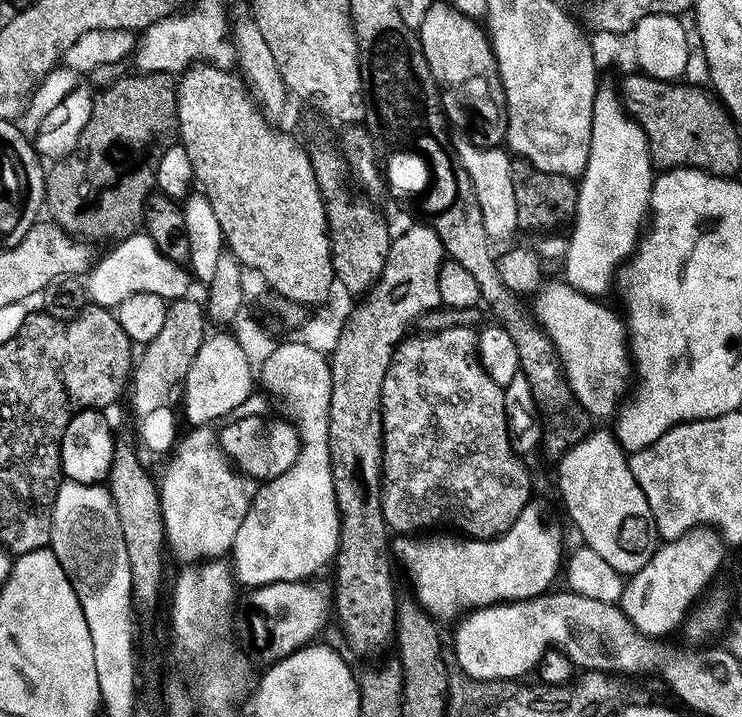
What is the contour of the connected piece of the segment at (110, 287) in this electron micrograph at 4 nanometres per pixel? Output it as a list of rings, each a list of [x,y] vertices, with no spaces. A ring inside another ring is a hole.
[[[148,235],[126,236],[113,248],[116,248],[113,252],[106,253],[101,260],[99,257],[93,263],[86,276],[87,299],[99,308],[115,310],[119,304],[126,302],[126,298],[130,298],[130,294],[158,294],[169,302],[189,295],[189,269],[164,257]]]

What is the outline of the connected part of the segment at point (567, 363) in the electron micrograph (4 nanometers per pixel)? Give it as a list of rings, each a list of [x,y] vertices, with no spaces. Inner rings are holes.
[[[566,282],[559,283],[545,283],[535,293],[534,317],[553,340],[562,372],[589,416],[615,417],[629,391],[628,379],[634,376],[625,321],[619,311],[611,312],[599,299],[585,296]]]

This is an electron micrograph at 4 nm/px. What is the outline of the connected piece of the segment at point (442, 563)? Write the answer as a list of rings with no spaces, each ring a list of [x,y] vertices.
[[[529,502],[510,530],[494,540],[452,536],[432,536],[429,540],[400,538],[394,544],[395,559],[404,563],[416,587],[414,599],[437,622],[452,622],[469,610],[542,595],[553,587],[552,579],[562,568],[560,528],[536,502]]]

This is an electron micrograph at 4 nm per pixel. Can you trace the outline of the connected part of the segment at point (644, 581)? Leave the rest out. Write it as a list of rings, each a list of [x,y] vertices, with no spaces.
[[[693,528],[690,532],[680,536],[679,539],[663,543],[653,553],[646,566],[636,569],[625,581],[623,592],[618,601],[621,610],[630,618],[635,628],[647,636],[664,638],[668,636],[666,635],[668,632],[674,629],[677,631],[683,625],[683,620],[689,615],[696,600],[715,581],[713,578],[722,564],[724,548],[726,549],[723,539],[710,528]]]

